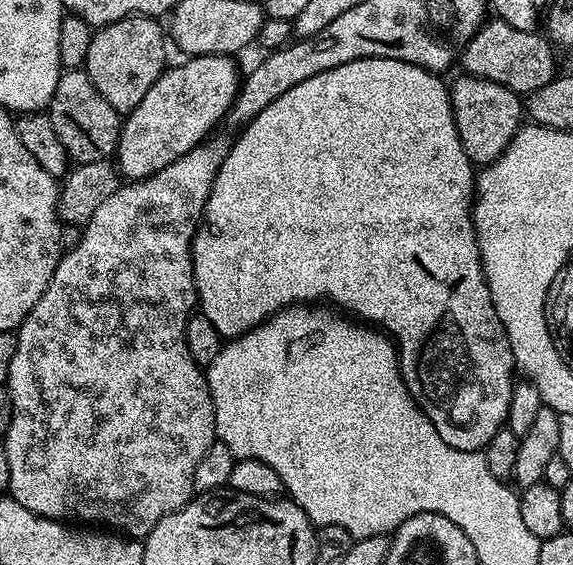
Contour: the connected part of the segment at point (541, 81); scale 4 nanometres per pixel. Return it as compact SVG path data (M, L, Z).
M496 17L481 24L471 41L459 55L459 63L468 74L495 81L518 93L528 93L547 85L555 77L553 71L555 48L544 34L515 29Z

